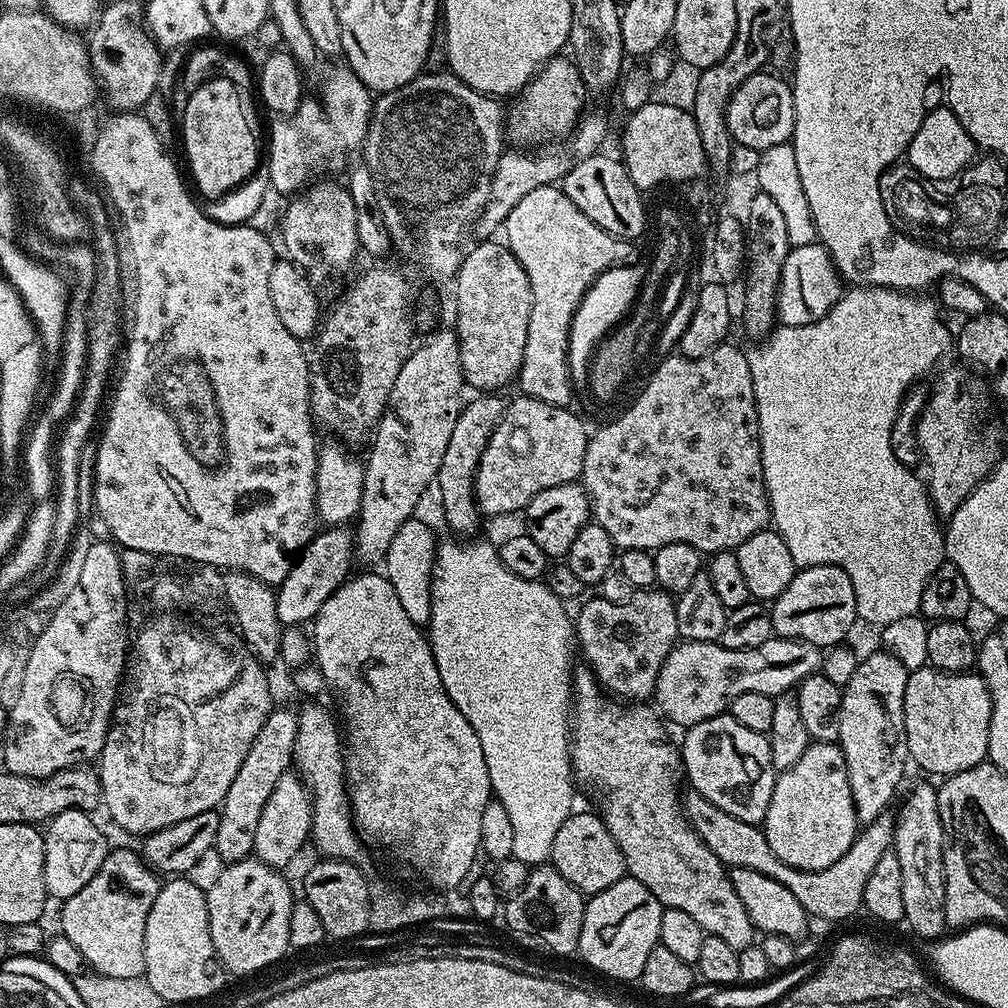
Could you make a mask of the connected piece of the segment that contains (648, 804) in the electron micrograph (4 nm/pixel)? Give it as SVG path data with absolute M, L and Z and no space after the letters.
M580 666L572 674L572 703L570 705L570 751L572 754L572 774L577 785L584 784L592 795L595 811L603 820L606 830L614 834L618 850L622 850L624 867L633 880L642 882L654 898L665 908L683 910L690 914L698 926L709 936L722 938L729 946L738 950L754 942L754 929L742 898L732 885L729 869L722 861L714 858L714 850L698 838L698 834L688 824L682 803L682 761L680 749L668 741L664 733L665 721L655 707L644 702L629 706L608 695L600 686L591 668Z

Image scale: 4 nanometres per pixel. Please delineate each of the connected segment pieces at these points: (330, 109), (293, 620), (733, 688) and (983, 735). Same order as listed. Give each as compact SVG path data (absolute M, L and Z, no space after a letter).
M347 66L332 68L324 76L320 84L320 100L324 108L316 100L305 99L298 106L298 110L292 116L277 119L272 128L272 141L268 144L268 159L266 165L269 170L269 182L273 189L280 192L295 194L308 187L317 178L324 178L327 172L343 173L349 167L348 155L359 149L368 136L368 124L372 121L373 93L365 84L353 74Z
M328 526L323 530L317 531L304 551L293 559L292 568L276 588L278 618L285 626L304 626L315 620L318 610L322 610L322 602L342 587L353 571L353 533L344 526Z
M773 638L746 650L730 650L718 642L680 642L662 662L654 704L665 721L691 726L727 713L738 694L766 694L775 698L791 693L801 680L820 672L821 659L821 649L801 640Z
M931 666L909 671L904 699L904 721L906 722L906 746L913 765L932 776L947 778L970 766L985 763L990 738L990 714L992 713L992 695L986 682L975 671L939 672Z

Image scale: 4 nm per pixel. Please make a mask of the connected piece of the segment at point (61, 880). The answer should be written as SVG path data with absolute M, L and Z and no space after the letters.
M71 808L47 821L44 832L44 881L53 901L63 902L78 894L78 890L82 890L82 886L98 874L98 866L102 866L108 856L110 843L92 819L89 813Z

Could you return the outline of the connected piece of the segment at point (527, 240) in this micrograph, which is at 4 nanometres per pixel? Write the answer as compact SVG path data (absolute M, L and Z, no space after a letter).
M547 184L546 186L538 186L538 190L530 190L530 194L526 194L526 198L522 198L522 202L518 202L518 206L514 206L514 210L510 210L510 214L505 218L502 225L503 235L508 235L506 239L506 247L510 249L520 260L520 265L526 270L526 278L530 282L530 294L532 295L532 305L530 306L530 326L526 330L526 350L522 354L522 366L520 367L520 374L518 377L519 391L525 396L541 400L547 404L558 404L561 406L571 405L572 392L574 392L574 385L572 376L568 371L568 343L570 342L571 320L575 316L575 312L579 308L579 304L583 300L583 296L590 290L593 282L612 268L630 265L637 259L636 244L631 240L623 240L620 236L610 234L606 230L602 230L594 222L590 222L590 218L586 218L586 214L582 214L582 210L578 210L578 206L574 206L574 202L570 202L570 198L566 198L563 187L556 184Z

